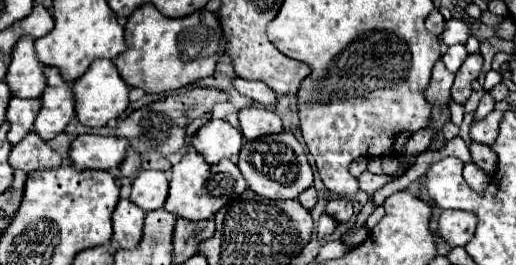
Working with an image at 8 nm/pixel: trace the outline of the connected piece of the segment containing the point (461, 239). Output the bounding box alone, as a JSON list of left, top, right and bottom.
[440,211,478,247]

